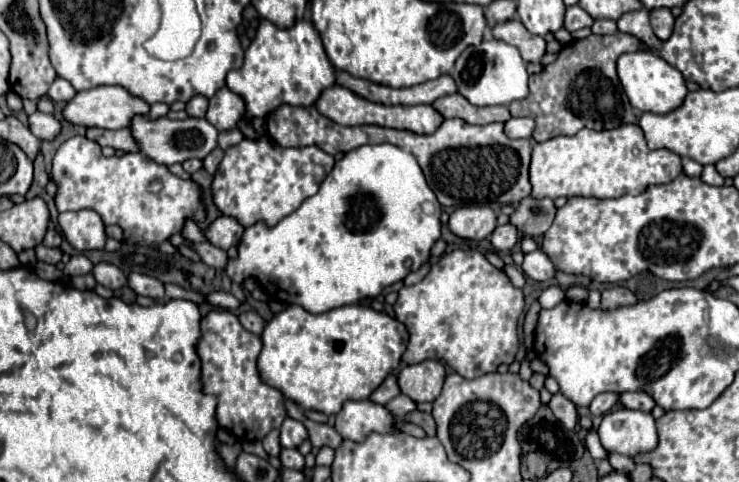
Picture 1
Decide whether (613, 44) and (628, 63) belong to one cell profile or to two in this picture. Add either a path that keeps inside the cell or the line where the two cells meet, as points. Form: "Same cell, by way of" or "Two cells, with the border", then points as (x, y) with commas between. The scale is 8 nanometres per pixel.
Two cells, with the border (636, 112), (621, 85), (616, 62), (623, 53), (648, 50)

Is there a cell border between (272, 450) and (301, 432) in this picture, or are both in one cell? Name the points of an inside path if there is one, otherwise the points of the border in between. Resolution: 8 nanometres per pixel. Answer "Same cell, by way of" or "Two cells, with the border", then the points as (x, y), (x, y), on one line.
Two cells, with the border (279, 430), (280, 444), (282, 448)

